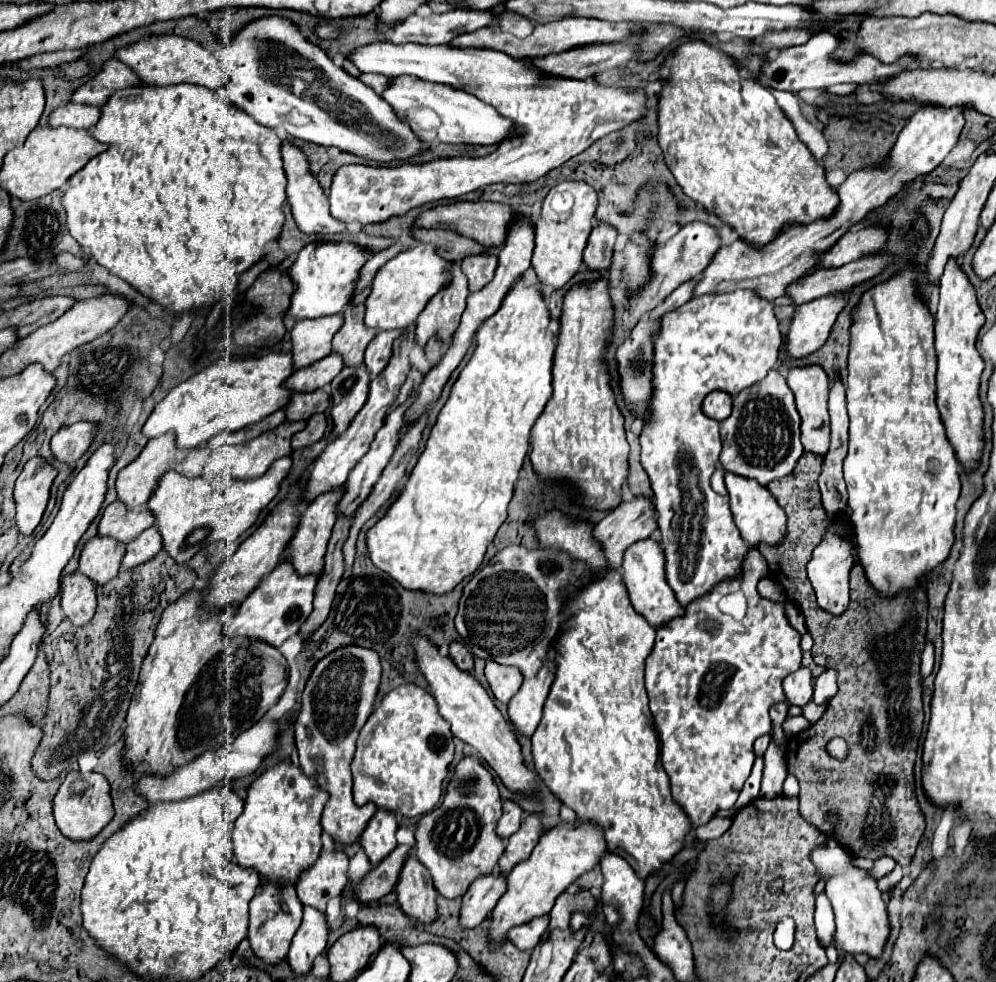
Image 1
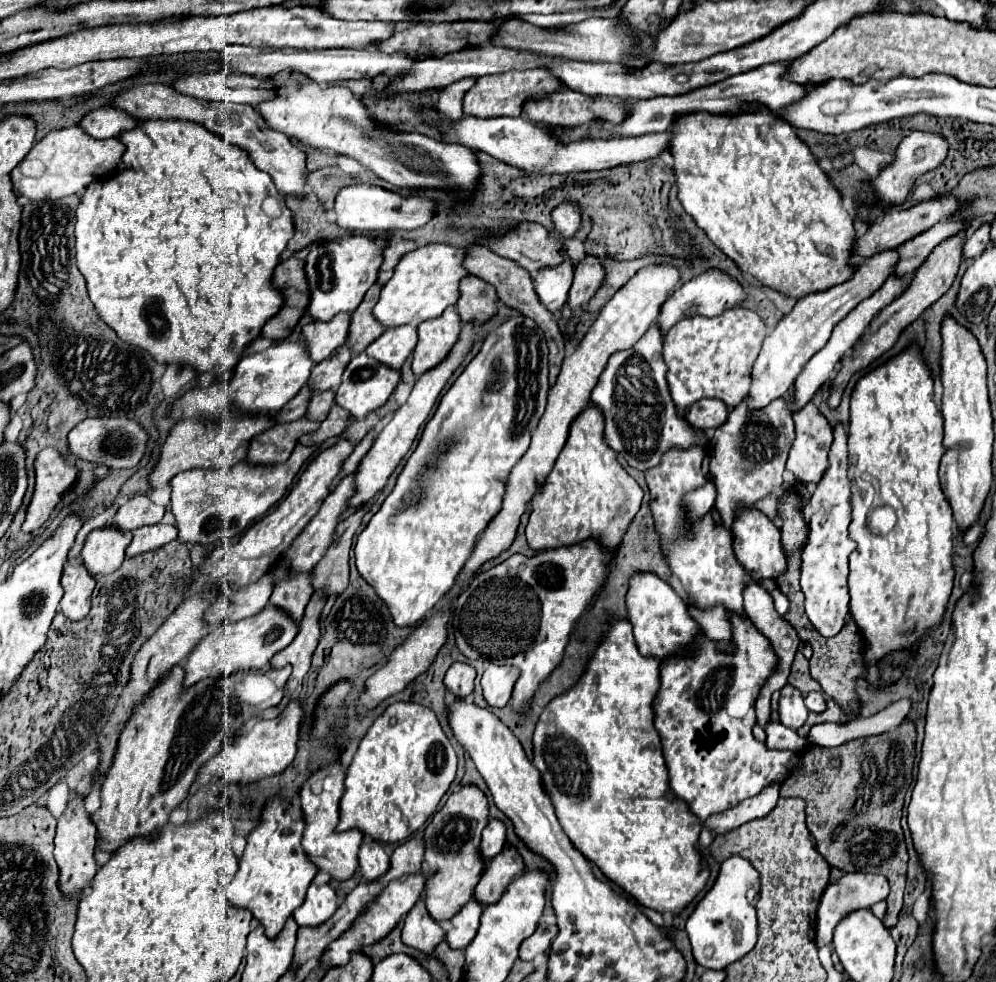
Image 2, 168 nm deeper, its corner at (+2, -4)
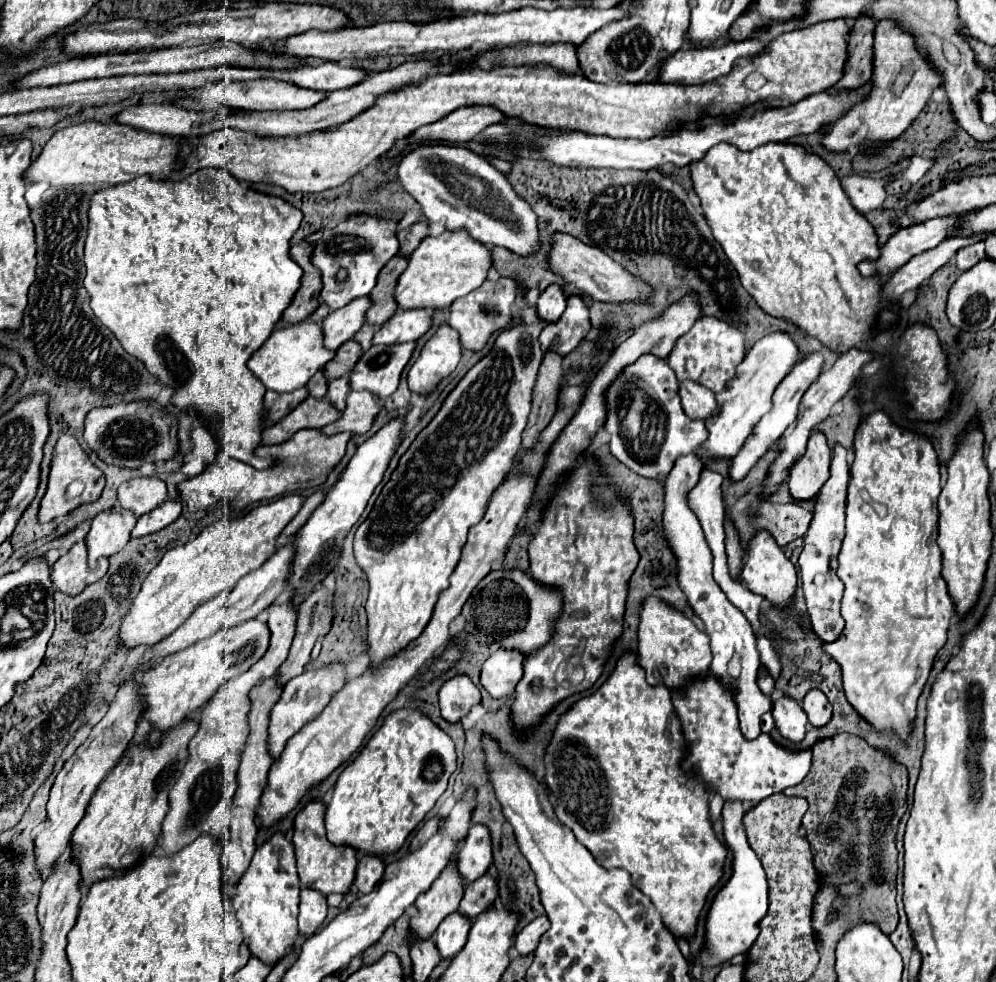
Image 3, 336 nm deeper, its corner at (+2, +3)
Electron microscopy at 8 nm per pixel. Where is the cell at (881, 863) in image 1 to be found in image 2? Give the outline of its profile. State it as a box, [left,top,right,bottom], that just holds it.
[817,873,889,943]

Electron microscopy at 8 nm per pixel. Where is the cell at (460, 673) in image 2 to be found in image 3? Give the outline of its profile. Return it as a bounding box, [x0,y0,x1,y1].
[439,676,481,722]

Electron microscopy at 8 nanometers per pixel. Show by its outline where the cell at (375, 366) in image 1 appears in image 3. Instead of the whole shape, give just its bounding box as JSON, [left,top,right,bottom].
[373,308,431,344]

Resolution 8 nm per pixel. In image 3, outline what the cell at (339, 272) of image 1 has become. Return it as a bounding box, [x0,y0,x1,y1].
[311,216,399,310]

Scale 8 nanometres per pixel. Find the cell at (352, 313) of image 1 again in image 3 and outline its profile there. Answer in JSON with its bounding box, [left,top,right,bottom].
[367,256,409,326]

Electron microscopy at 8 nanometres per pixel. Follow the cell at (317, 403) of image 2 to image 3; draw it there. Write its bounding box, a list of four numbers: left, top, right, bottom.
[329,376,349,410]

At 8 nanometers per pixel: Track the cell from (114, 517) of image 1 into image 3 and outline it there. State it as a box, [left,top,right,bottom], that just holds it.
[117,478,167,516]

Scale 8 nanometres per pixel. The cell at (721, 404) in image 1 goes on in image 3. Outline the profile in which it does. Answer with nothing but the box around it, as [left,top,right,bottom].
[679,380,717,420]

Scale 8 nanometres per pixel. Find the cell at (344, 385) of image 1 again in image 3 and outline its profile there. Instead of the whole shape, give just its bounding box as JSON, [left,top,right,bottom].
[349,342,415,400]

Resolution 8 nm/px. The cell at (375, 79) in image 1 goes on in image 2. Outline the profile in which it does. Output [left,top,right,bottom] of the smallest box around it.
[463,67,567,117]

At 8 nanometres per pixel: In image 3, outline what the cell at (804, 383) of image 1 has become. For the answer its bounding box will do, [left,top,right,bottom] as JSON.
[787,432,831,502]

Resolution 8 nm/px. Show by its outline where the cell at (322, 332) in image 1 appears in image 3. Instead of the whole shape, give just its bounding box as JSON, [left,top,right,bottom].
[323,296,371,350]

